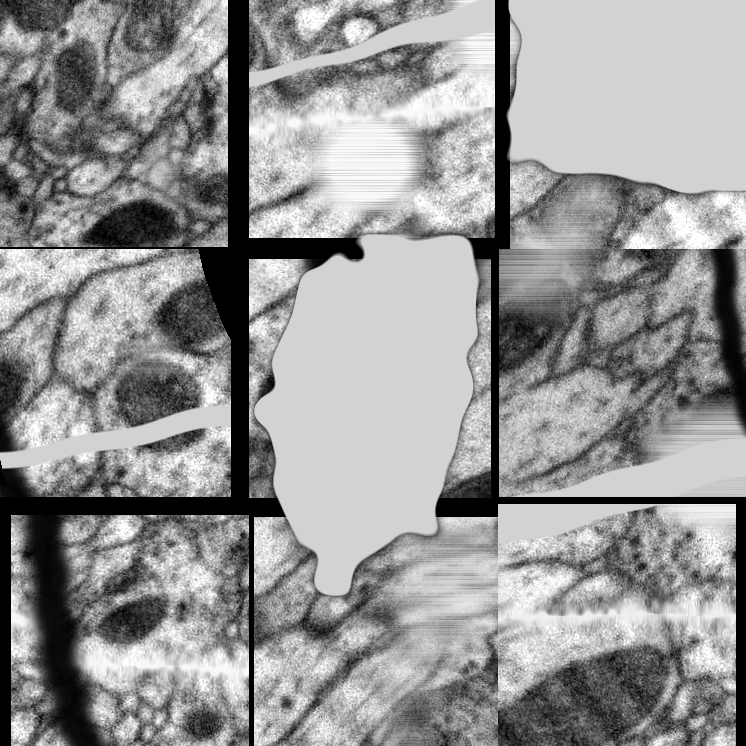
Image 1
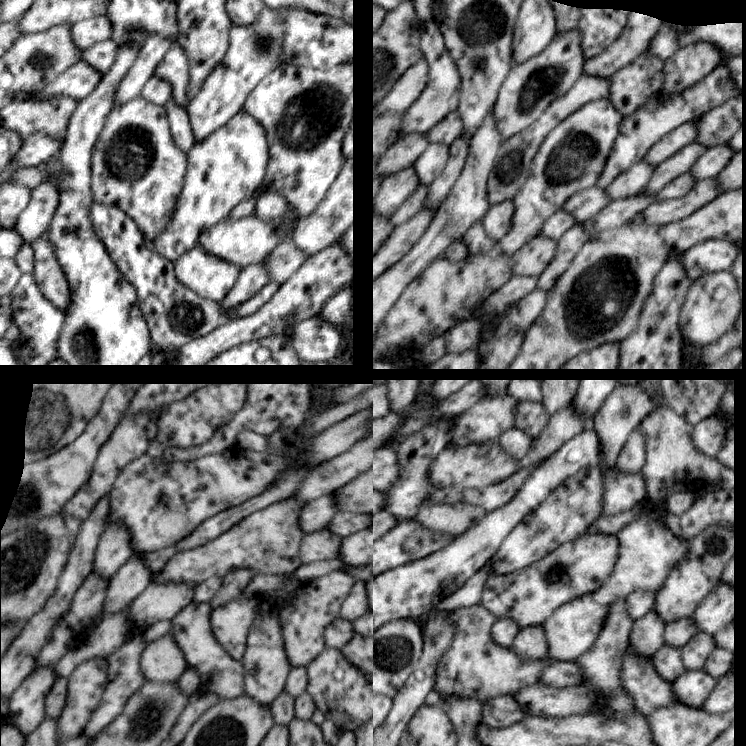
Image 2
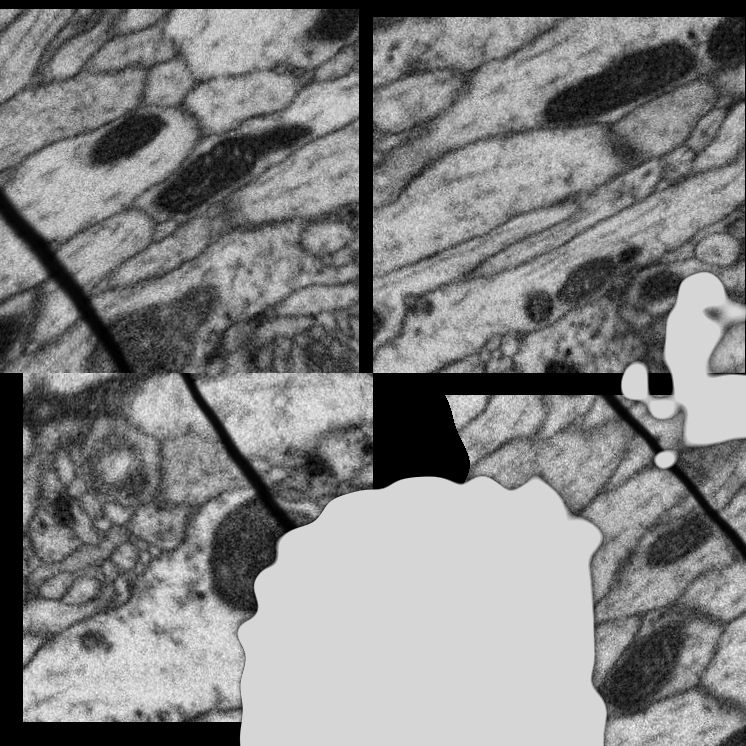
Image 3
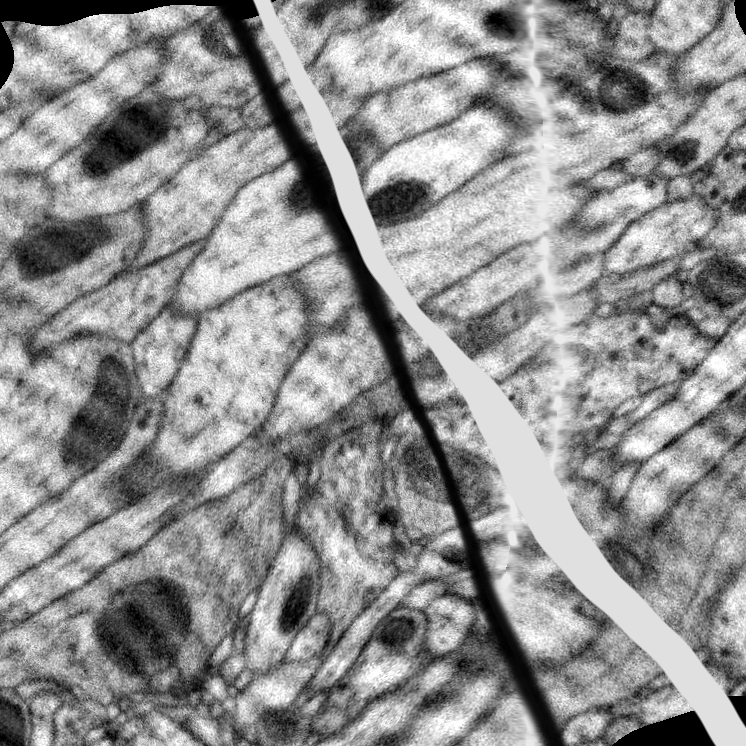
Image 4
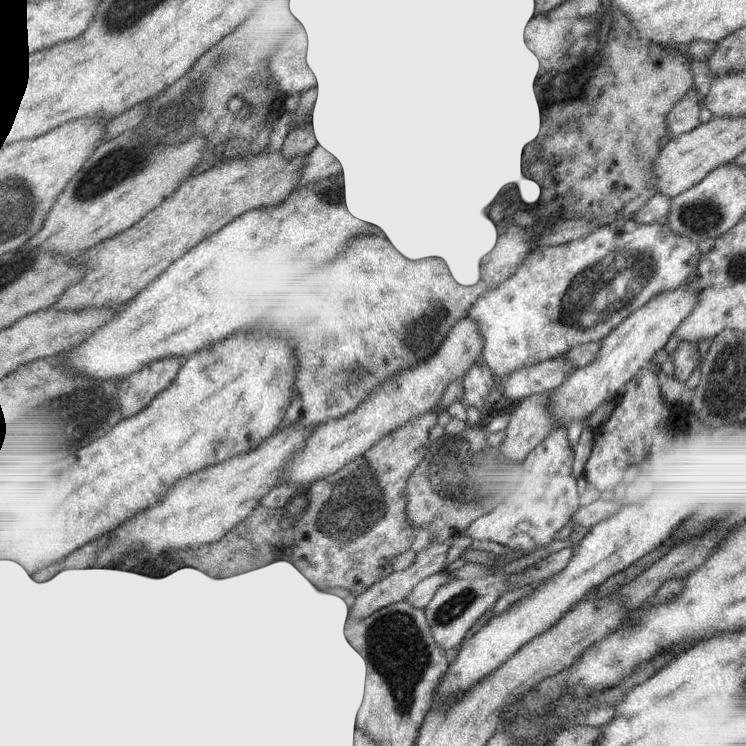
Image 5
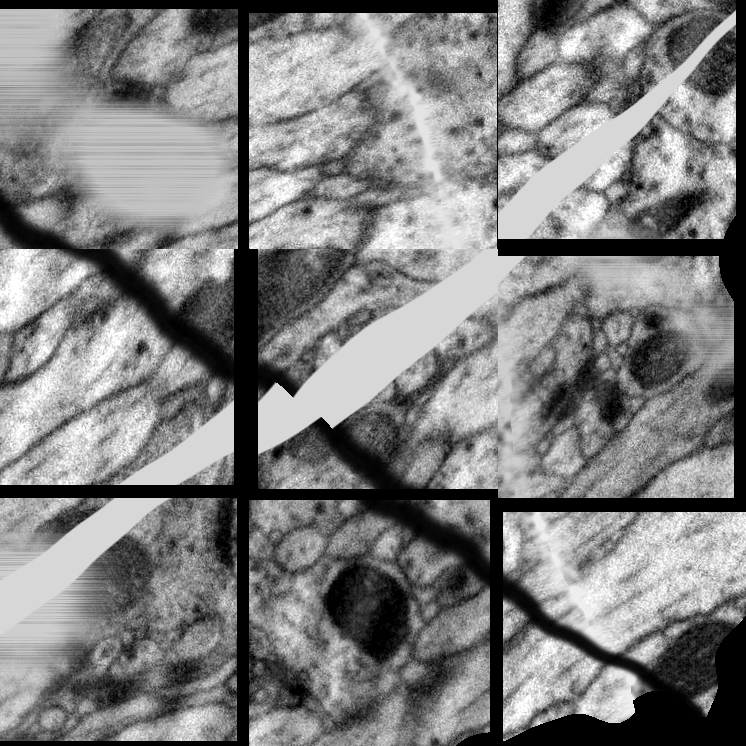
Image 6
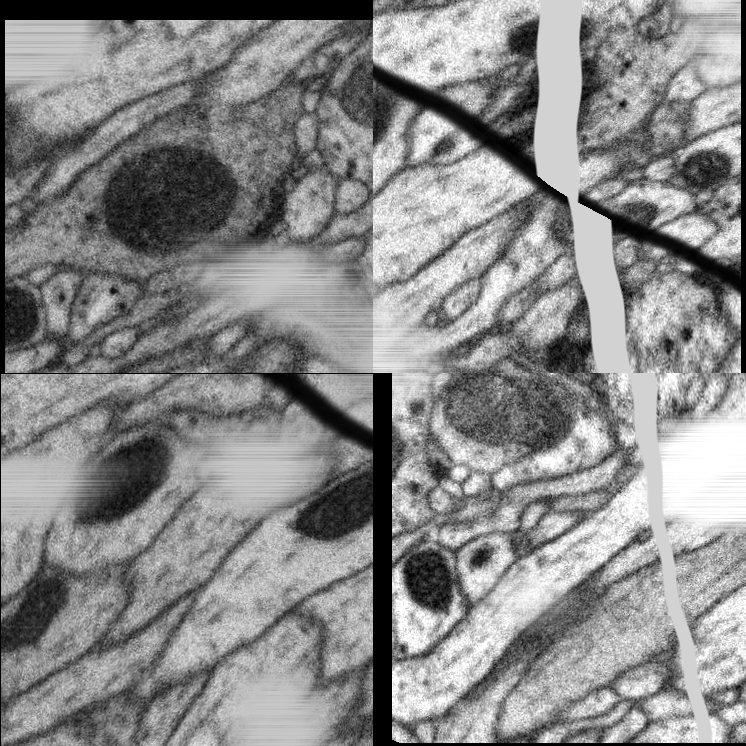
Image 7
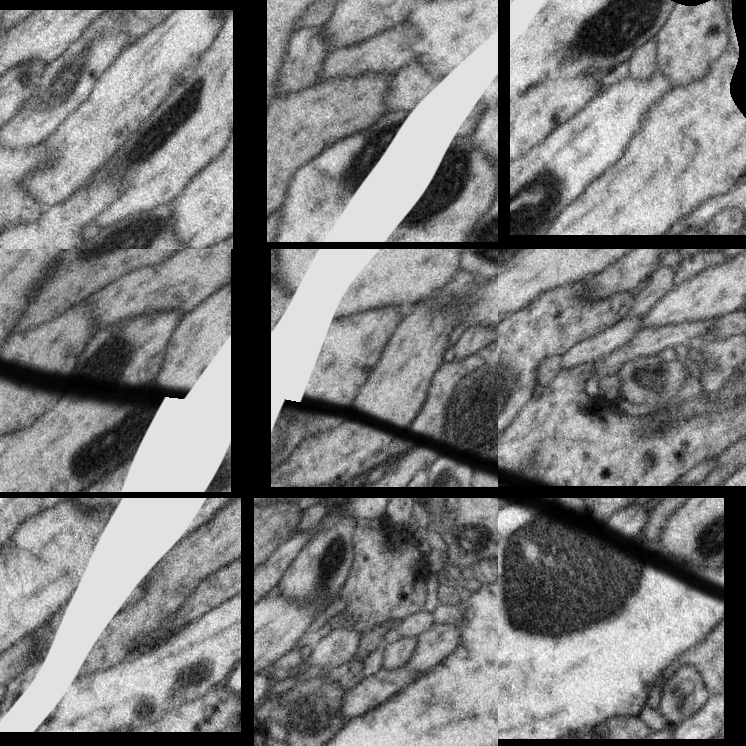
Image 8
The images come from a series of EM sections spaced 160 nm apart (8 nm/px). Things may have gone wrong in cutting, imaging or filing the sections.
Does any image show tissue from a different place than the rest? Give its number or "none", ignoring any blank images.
2

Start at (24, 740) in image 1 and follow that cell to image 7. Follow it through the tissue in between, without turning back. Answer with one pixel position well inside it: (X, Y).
(454, 305)

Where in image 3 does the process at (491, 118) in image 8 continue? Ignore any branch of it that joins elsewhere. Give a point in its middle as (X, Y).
(221, 104)

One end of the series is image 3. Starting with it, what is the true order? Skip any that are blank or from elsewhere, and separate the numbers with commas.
3, 8, 4, 7, 5, 6, 1

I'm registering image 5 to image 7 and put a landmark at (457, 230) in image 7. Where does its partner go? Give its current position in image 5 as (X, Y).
(469, 303)

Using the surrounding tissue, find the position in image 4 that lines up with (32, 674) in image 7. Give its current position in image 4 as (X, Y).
(19, 322)

